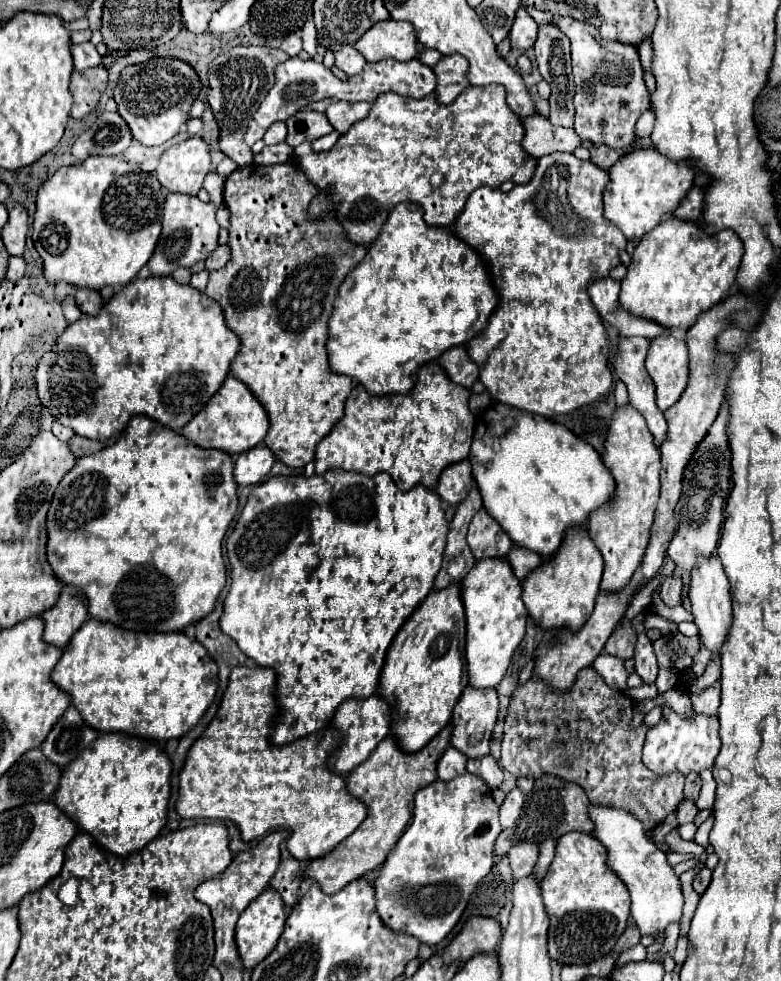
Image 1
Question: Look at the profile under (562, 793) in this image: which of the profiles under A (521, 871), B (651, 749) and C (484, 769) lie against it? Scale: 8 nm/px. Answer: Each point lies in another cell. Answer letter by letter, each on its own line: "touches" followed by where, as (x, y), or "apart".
A: touches (521, 843)
B: apart
C: apart

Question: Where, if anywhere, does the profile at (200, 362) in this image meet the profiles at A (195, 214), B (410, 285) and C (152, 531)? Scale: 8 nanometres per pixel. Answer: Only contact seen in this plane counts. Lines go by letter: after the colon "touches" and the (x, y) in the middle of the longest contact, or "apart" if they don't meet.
A: touches (161, 276)
B: apart
C: touches (151, 420)

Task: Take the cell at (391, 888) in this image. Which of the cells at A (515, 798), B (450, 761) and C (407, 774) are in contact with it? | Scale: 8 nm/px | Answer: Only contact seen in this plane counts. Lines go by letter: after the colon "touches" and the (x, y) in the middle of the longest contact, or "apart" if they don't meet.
A: touches (499, 819)
B: touches (452, 778)
C: touches (410, 820)

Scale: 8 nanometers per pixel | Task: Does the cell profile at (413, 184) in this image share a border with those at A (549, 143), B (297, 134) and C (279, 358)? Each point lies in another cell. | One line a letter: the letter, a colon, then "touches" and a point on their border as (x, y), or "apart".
A: touches (521, 143)
B: touches (301, 143)
C: touches (327, 213)

